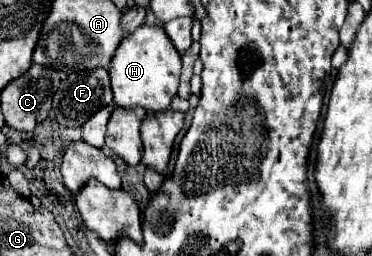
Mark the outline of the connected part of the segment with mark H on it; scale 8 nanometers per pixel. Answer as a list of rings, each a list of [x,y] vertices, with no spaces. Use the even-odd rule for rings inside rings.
[[[142,24],[142,28],[136,28],[118,44],[116,54],[110,62],[108,72],[112,80],[114,104],[124,108],[142,106],[150,112],[170,108],[170,102],[178,92],[180,68],[180,54],[176,52],[172,40],[166,36],[164,28]]]

